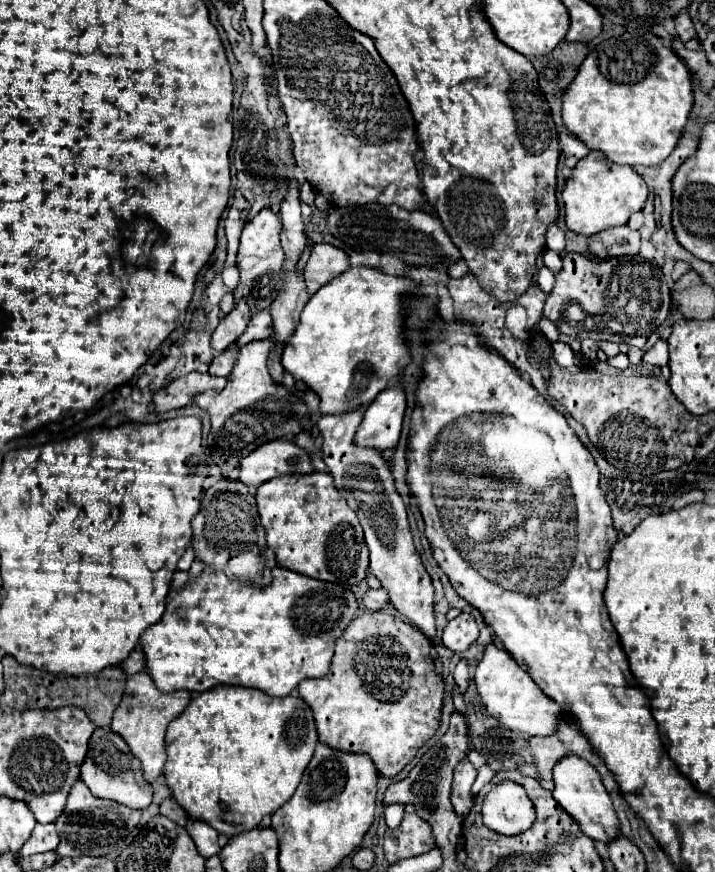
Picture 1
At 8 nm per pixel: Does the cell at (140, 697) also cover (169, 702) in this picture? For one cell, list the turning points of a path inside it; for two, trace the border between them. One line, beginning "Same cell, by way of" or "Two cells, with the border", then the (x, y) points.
Same cell, by way of (155, 703)

